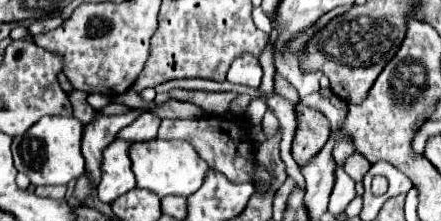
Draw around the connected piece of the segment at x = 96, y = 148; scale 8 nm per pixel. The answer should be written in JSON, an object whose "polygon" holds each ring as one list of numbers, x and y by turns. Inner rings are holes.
{"polygon":[[135,109,135,111,127,111,123,115,97,115,93,123,85,125,83,131,83,157,85,157,85,169,89,175,91,185,99,185,101,181,101,161,103,161,103,149,107,145,111,145,117,139,117,133,131,125,141,113,145,113,147,109]]}

